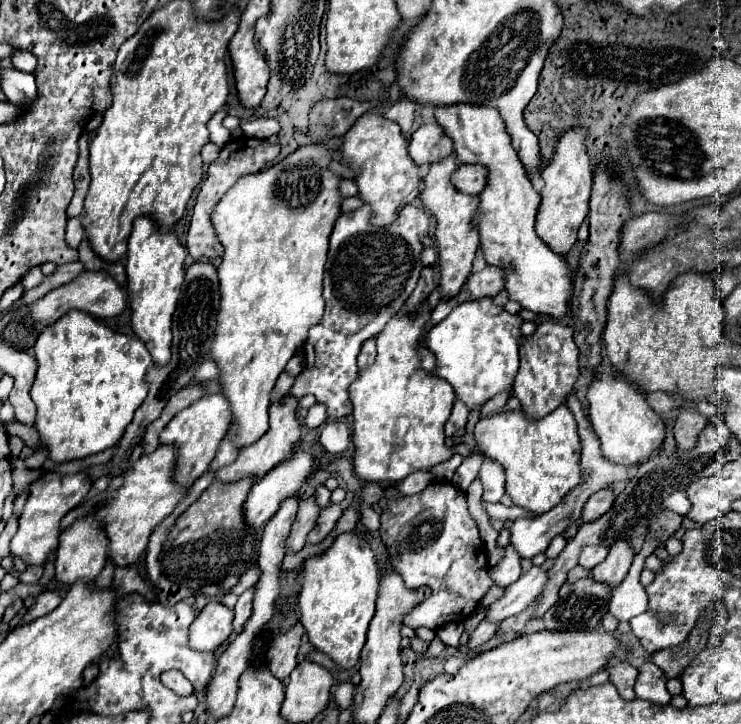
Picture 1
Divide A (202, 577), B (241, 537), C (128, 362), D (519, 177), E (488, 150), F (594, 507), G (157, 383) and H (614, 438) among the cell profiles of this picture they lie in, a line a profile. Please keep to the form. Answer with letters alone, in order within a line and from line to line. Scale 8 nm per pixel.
A B
C
D E
F
G
H

